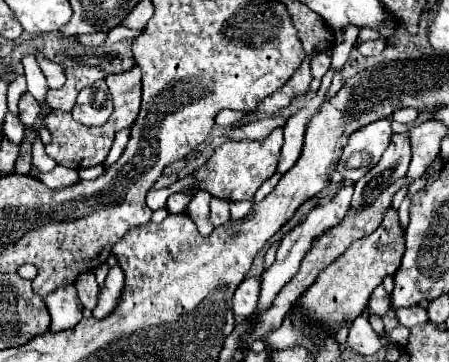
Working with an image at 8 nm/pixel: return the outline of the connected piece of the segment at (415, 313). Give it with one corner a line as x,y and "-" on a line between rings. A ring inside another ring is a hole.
411,306
411,308
401,308
395,312
399,322
407,328
413,328
413,326
419,326
419,324
425,324
429,322
429,316
427,316
427,310
421,308
421,306

